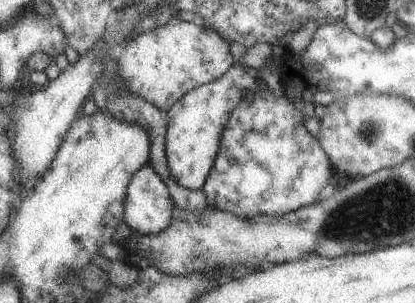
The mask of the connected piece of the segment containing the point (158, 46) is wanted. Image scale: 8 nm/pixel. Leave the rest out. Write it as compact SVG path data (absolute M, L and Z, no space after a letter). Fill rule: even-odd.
M169 21L154 30L141 32L115 59L123 85L135 95L166 112L188 91L215 81L234 64L230 42L199 21Z

